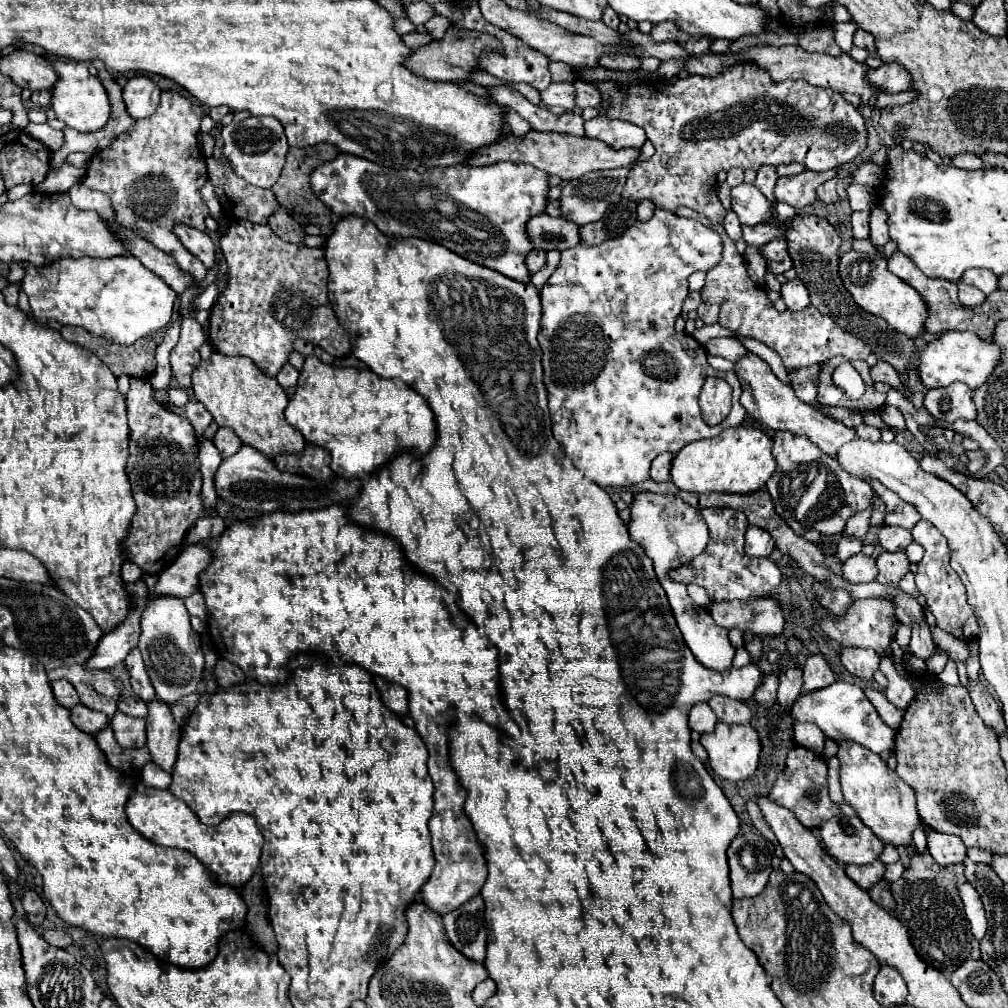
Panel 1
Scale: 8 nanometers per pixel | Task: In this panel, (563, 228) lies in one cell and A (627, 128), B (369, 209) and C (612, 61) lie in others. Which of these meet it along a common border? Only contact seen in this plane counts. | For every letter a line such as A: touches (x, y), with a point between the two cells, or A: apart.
A: apart
B: touches (527, 229)
C: apart

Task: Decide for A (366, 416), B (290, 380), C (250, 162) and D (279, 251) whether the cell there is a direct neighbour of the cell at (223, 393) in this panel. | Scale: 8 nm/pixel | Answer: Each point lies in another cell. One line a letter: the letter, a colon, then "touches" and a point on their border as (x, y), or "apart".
A: touches (291, 424)
B: touches (281, 387)
C: apart
D: touches (249, 358)

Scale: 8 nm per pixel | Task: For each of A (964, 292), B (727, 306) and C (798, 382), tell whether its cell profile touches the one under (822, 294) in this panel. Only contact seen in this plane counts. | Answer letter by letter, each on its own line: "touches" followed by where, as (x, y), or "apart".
A: apart
B: touches (842, 327)
C: apart

